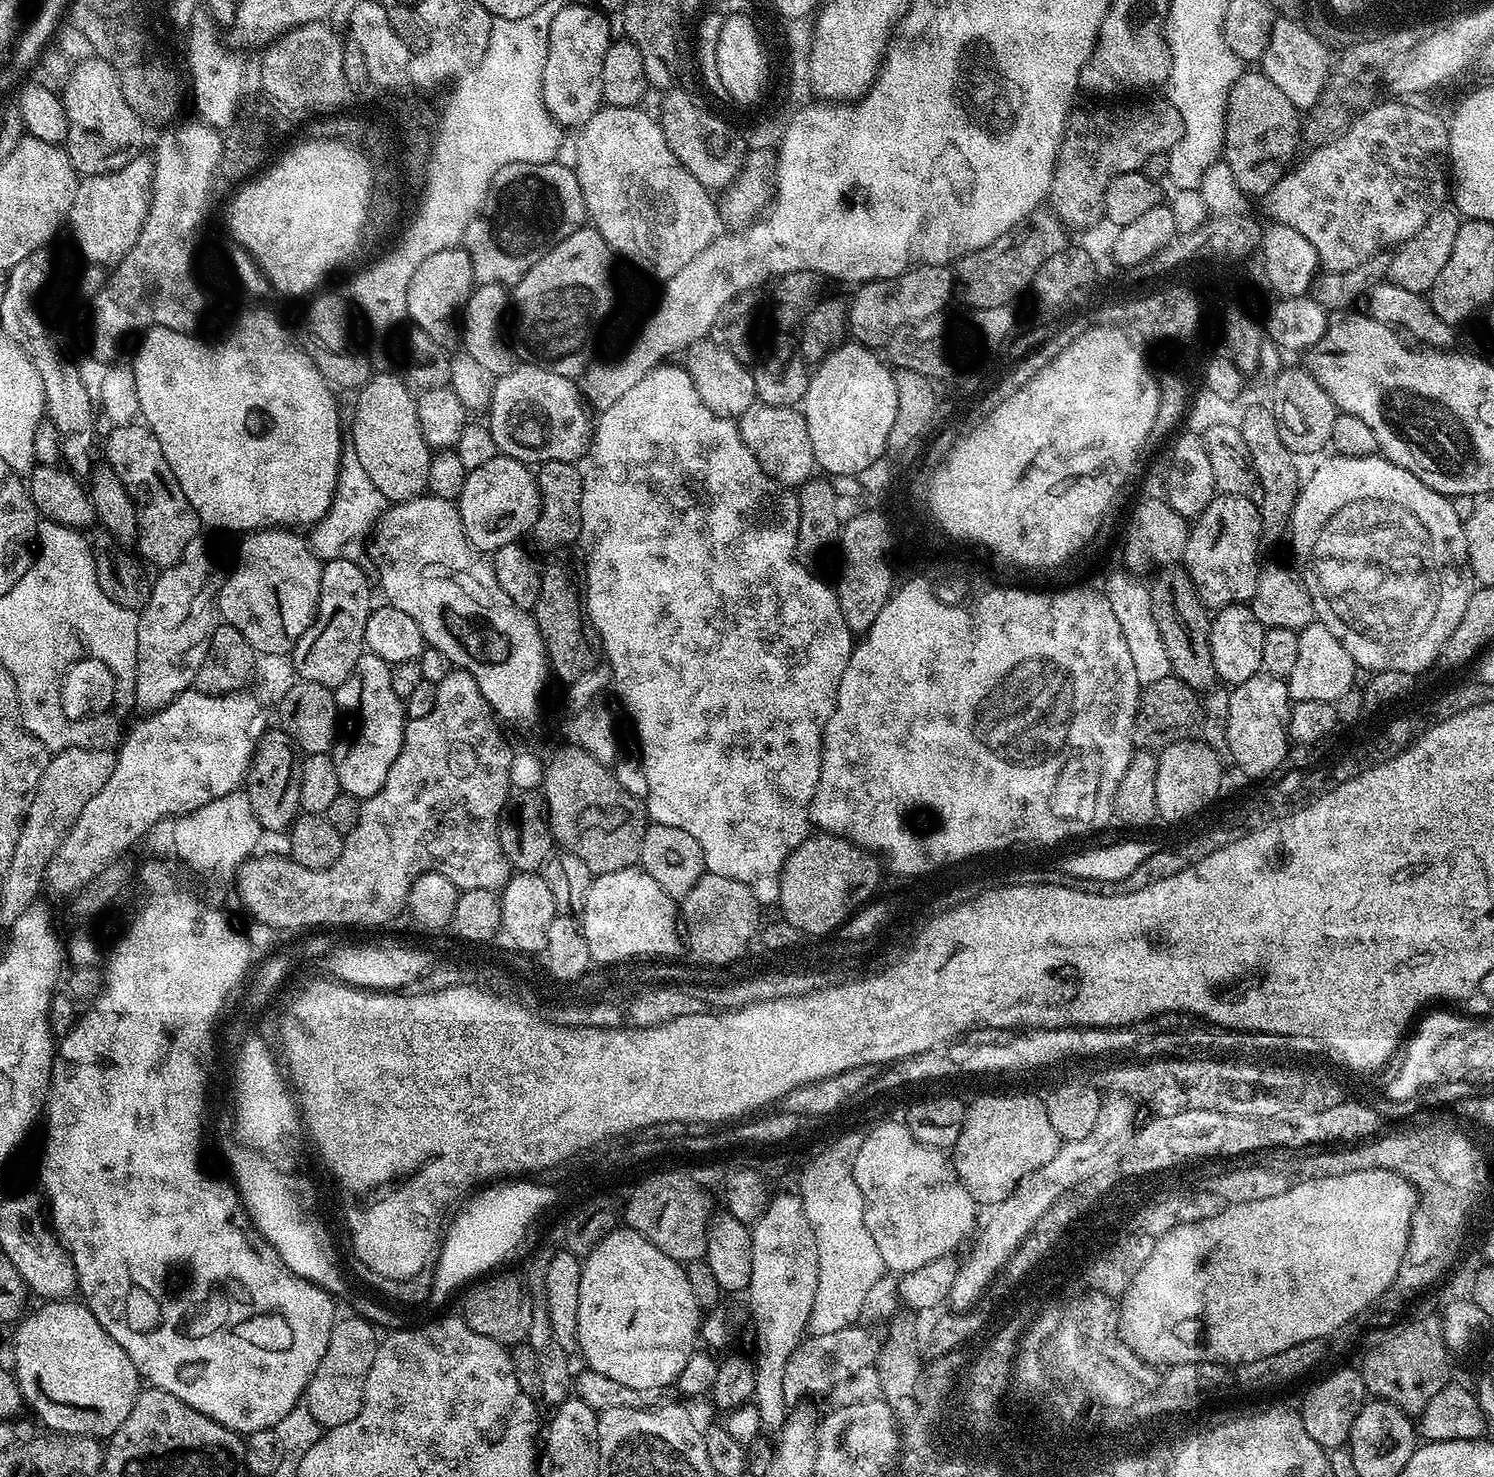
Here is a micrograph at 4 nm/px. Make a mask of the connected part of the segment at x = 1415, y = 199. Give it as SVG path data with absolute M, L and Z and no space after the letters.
M1384 102L1364 114L1359 113L1351 124L1334 137L1323 141L1319 150L1314 150L1297 162L1288 173L1281 175L1278 183L1266 194L1269 214L1279 224L1284 224L1300 232L1315 250L1319 265L1327 272L1341 272L1353 269L1375 253L1398 246L1414 236L1430 220L1432 214L1445 205L1450 184L1449 171L1449 132L1447 121L1438 115L1418 106L1402 102Z

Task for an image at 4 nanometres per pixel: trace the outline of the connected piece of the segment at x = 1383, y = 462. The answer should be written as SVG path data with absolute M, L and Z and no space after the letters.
M1332 454L1329 460L1324 460L1308 476L1308 481L1299 485L1296 501L1290 519L1290 538L1292 536L1292 556L1296 559L1295 571L1303 583L1313 602L1315 619L1320 621L1334 634L1350 654L1350 658L1358 667L1370 666L1372 668L1408 668L1421 670L1430 656L1436 652L1436 647L1444 640L1446 630L1452 629L1455 620L1460 620L1462 598L1468 596L1474 577L1472 567L1468 564L1468 551L1466 550L1466 534L1464 533L1464 520L1456 513L1451 499L1426 486L1410 470L1390 462L1382 454L1371 456L1342 456Z

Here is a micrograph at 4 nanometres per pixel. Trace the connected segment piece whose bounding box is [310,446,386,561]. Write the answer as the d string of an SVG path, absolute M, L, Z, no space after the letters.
M351 446L345 447L340 455L340 473L334 490L334 498L324 517L317 521L311 529L310 543L312 550L321 560L333 559L359 561L366 550L366 541L384 513L386 501L382 490L374 486L370 474L366 474L362 462L358 462L358 454Z

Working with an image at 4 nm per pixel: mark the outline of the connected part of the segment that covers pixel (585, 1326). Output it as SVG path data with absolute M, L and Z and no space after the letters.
M618 1226L610 1235L602 1238L602 1242L598 1242L598 1246L594 1246L594 1250L589 1256L583 1257L580 1265L580 1285L578 1286L578 1334L576 1335L576 1342L579 1355L584 1355L584 1360L588 1363L585 1365L591 1371L606 1374L606 1378L614 1378L614 1382L622 1382L622 1386L634 1386L634 1390L668 1388L675 1385L693 1352L697 1351L696 1339L700 1336L700 1316L702 1316L702 1309L698 1306L698 1302L694 1302L694 1294L690 1290L685 1265L679 1260L662 1254L662 1250L658 1250L658 1246L654 1246L654 1242L650 1242L632 1228Z

